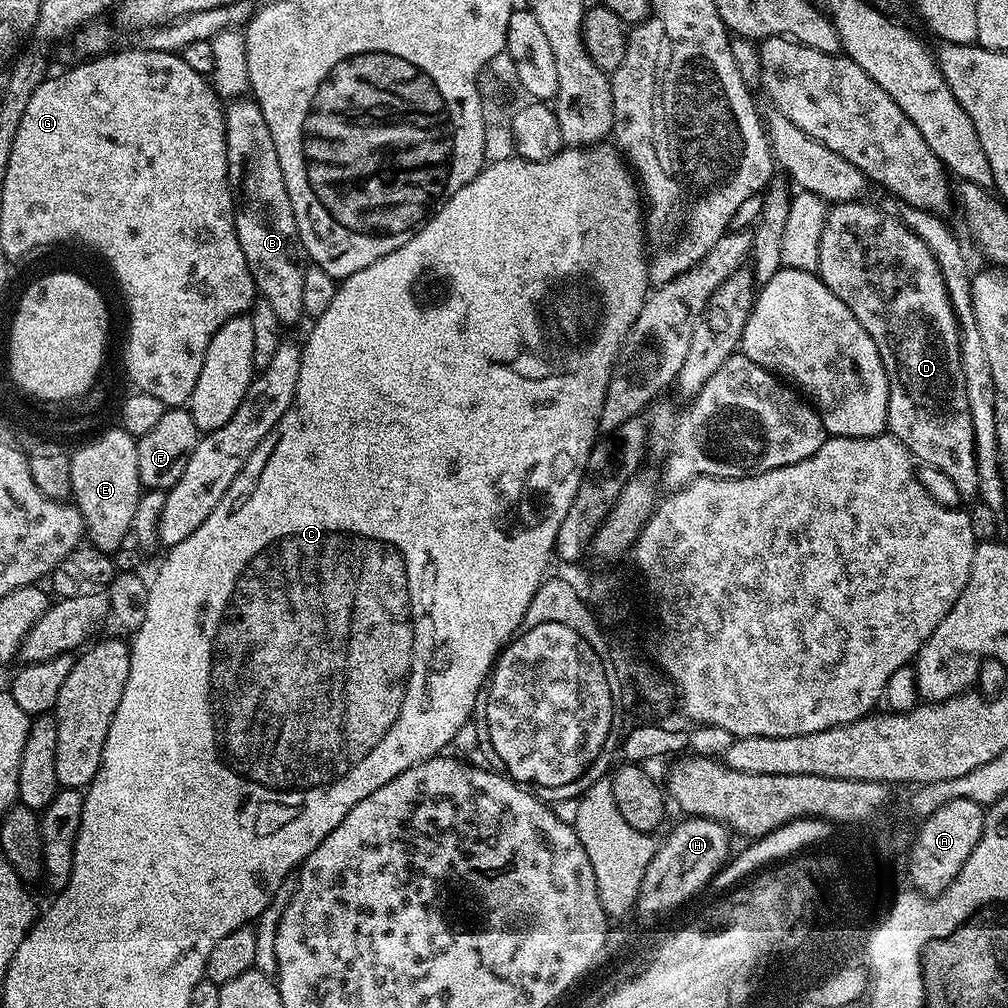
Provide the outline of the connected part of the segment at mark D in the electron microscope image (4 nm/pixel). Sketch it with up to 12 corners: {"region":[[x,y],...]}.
{"region":[[832,204],[818,275],[874,338],[887,431],[980,490],[960,327],[926,242]]}

